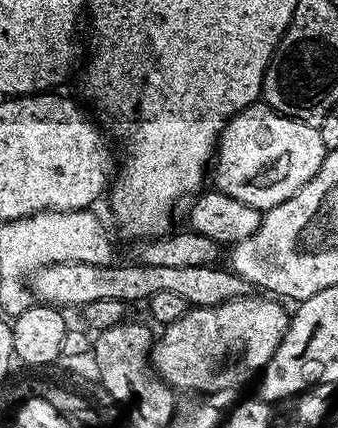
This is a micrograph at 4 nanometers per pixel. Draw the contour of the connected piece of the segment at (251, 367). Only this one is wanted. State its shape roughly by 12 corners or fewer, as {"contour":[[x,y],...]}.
{"contour":[[273,296],[186,309],[151,365],[174,391],[252,383],[290,311]]}

